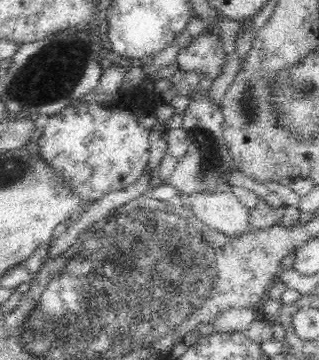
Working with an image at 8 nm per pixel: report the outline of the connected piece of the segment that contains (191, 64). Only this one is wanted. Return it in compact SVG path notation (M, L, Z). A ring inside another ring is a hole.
M208 29L191 38L191 45L179 50L178 67L184 73L198 73L201 78L219 77L228 57L223 50L222 33L218 29Z

